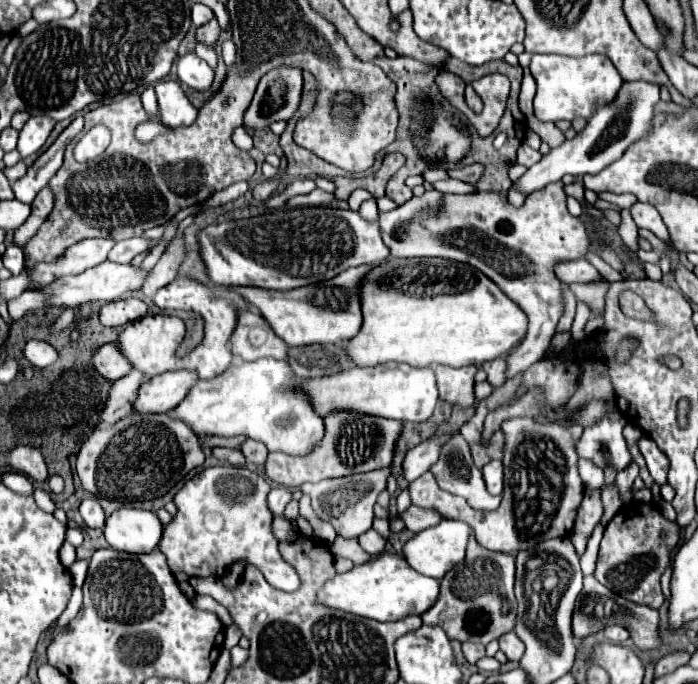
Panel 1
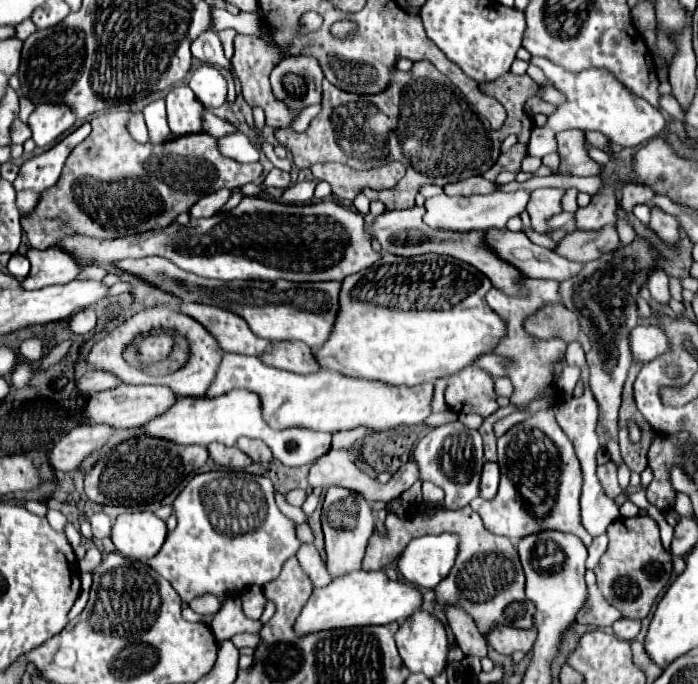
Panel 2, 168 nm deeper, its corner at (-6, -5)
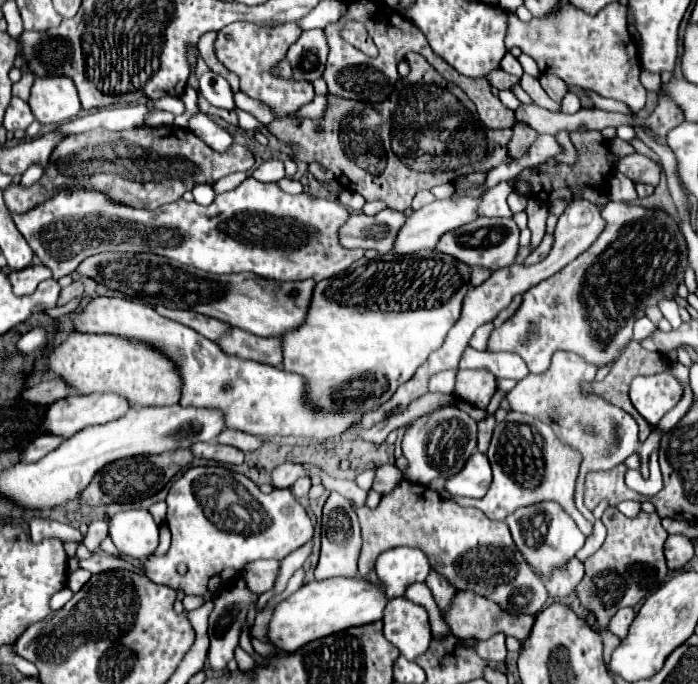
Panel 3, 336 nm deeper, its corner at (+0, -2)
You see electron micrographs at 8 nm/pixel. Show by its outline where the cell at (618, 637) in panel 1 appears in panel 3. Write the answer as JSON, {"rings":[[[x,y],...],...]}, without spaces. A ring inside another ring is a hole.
{"rings":[[[622,608],[622,610],[618,610],[616,616],[610,620],[610,624],[606,626],[606,630],[612,632],[612,634],[616,634],[618,638],[626,638],[632,620],[634,620],[634,618],[632,618],[632,608]]]}

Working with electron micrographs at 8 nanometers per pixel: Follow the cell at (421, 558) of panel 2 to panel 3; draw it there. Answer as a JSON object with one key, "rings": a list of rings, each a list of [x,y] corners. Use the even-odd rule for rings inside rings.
{"rings":[[[398,546],[382,552],[376,560],[376,574],[384,584],[386,596],[396,598],[404,594],[404,588],[414,582],[424,582],[432,566],[426,552],[412,546]]]}

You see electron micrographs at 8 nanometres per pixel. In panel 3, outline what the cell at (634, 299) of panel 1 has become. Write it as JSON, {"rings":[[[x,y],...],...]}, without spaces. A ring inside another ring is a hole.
{"rings":[[[632,340],[630,346],[626,346],[624,352],[620,354],[620,358],[614,362],[612,370],[608,372],[608,376],[606,376],[604,380],[600,382],[584,383],[582,389],[585,394],[596,394],[600,396],[600,398],[604,398],[606,402],[610,402],[612,406],[618,406],[618,408],[626,410],[628,414],[632,414],[634,420],[636,420],[638,426],[640,426],[640,442],[644,442],[644,440],[648,438],[648,434],[650,434],[654,428],[652,428],[652,426],[636,412],[636,408],[632,406],[632,402],[630,402],[630,398],[628,398],[628,388],[630,388],[630,382],[632,382],[634,376],[640,376],[640,374],[660,374],[660,372],[664,372],[666,368],[670,368],[670,362],[668,362],[668,358],[666,358],[664,354],[660,354],[660,352],[650,352],[650,350],[642,348],[636,340]]]}

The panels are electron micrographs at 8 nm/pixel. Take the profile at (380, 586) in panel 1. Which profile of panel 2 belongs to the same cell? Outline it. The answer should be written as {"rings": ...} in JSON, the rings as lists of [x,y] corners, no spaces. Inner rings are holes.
{"rings":[[[354,571],[344,577],[334,579],[330,585],[322,589],[314,589],[306,605],[302,607],[296,623],[296,635],[310,635],[328,629],[342,627],[364,627],[364,625],[388,625],[392,621],[400,623],[404,617],[412,615],[412,611],[420,609],[422,595],[416,587],[400,581],[392,581],[384,571]]]}

